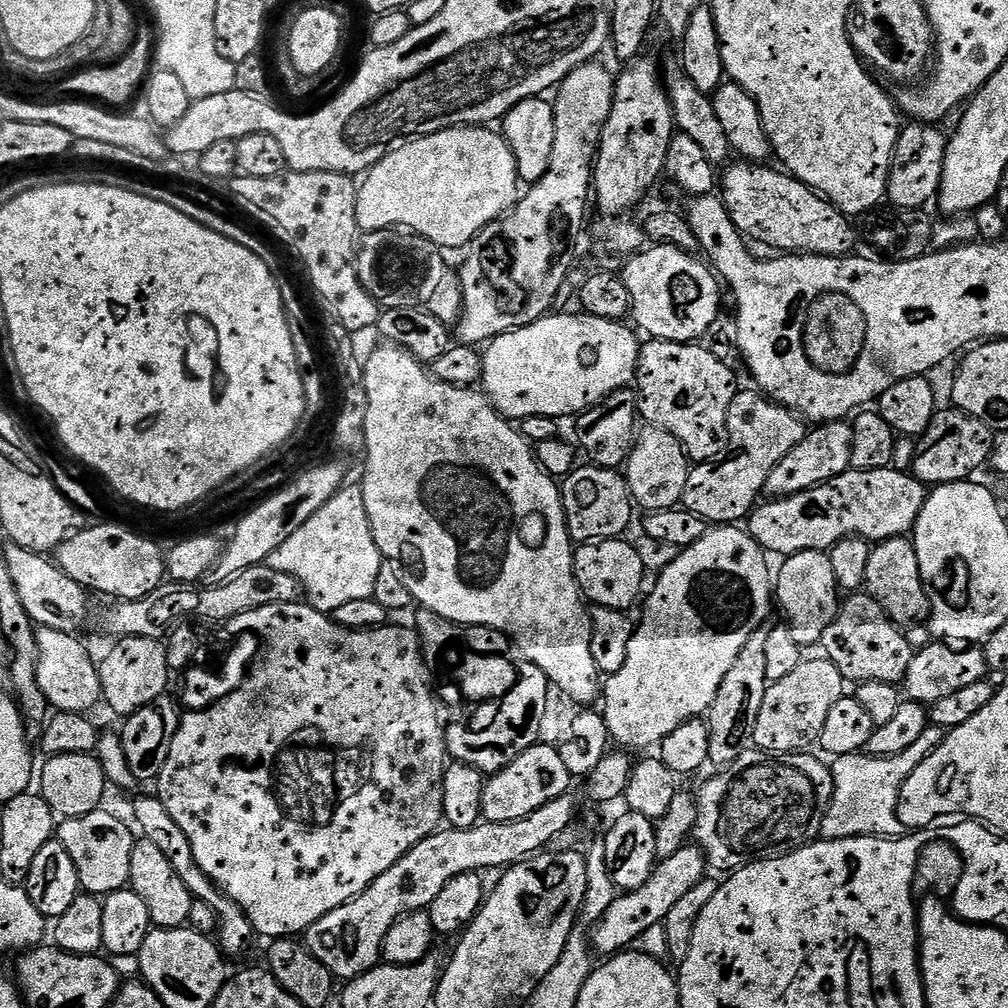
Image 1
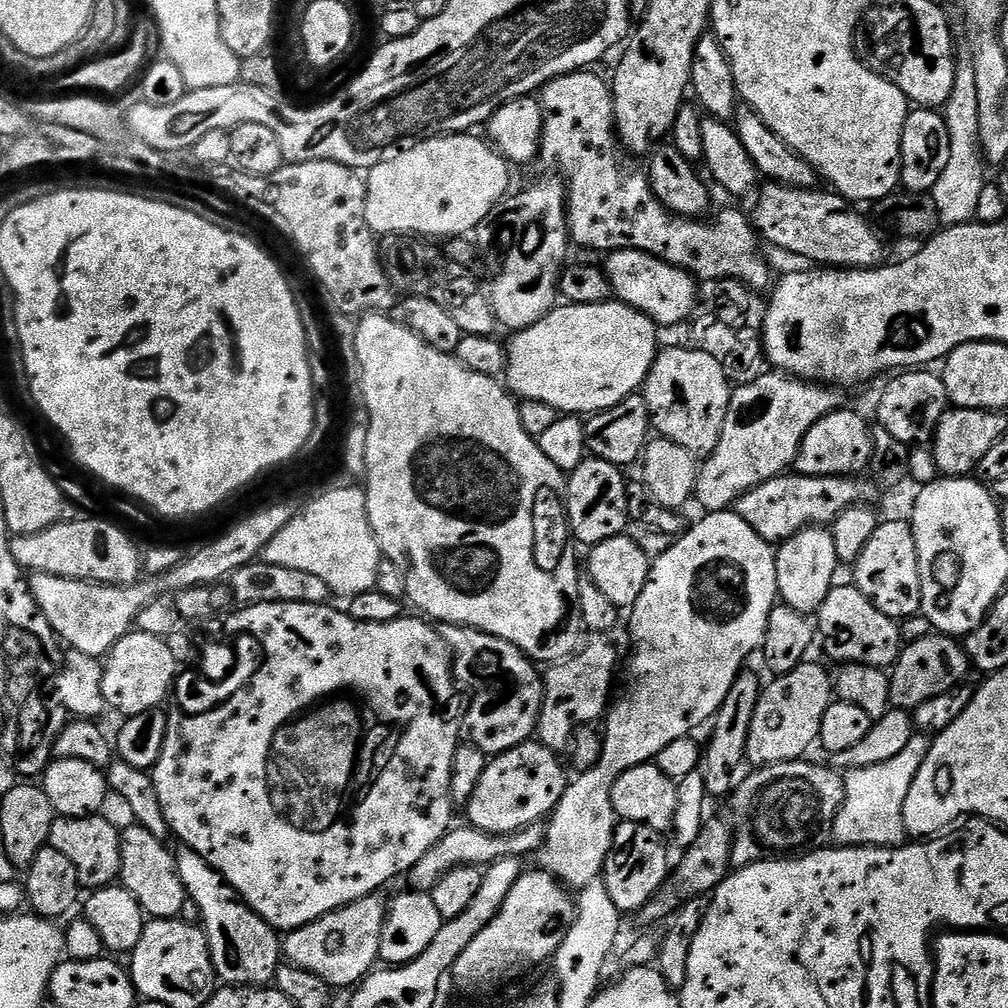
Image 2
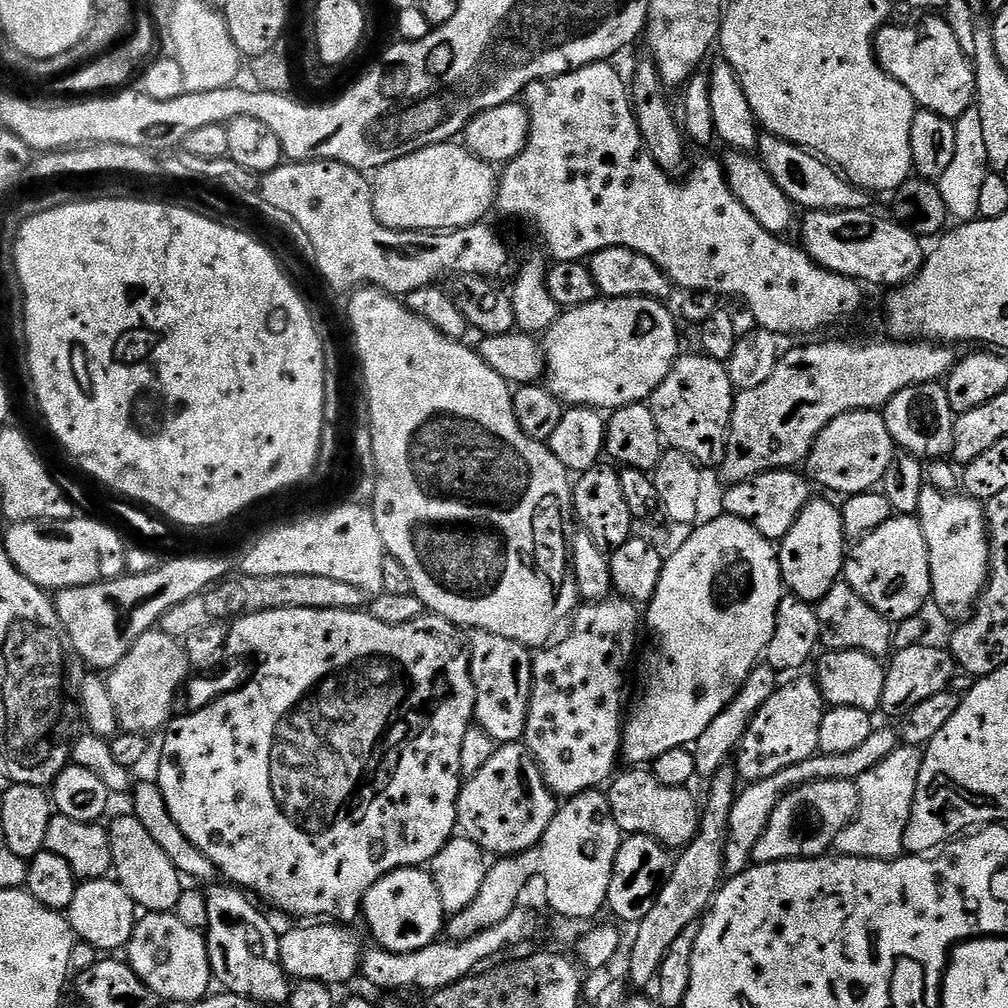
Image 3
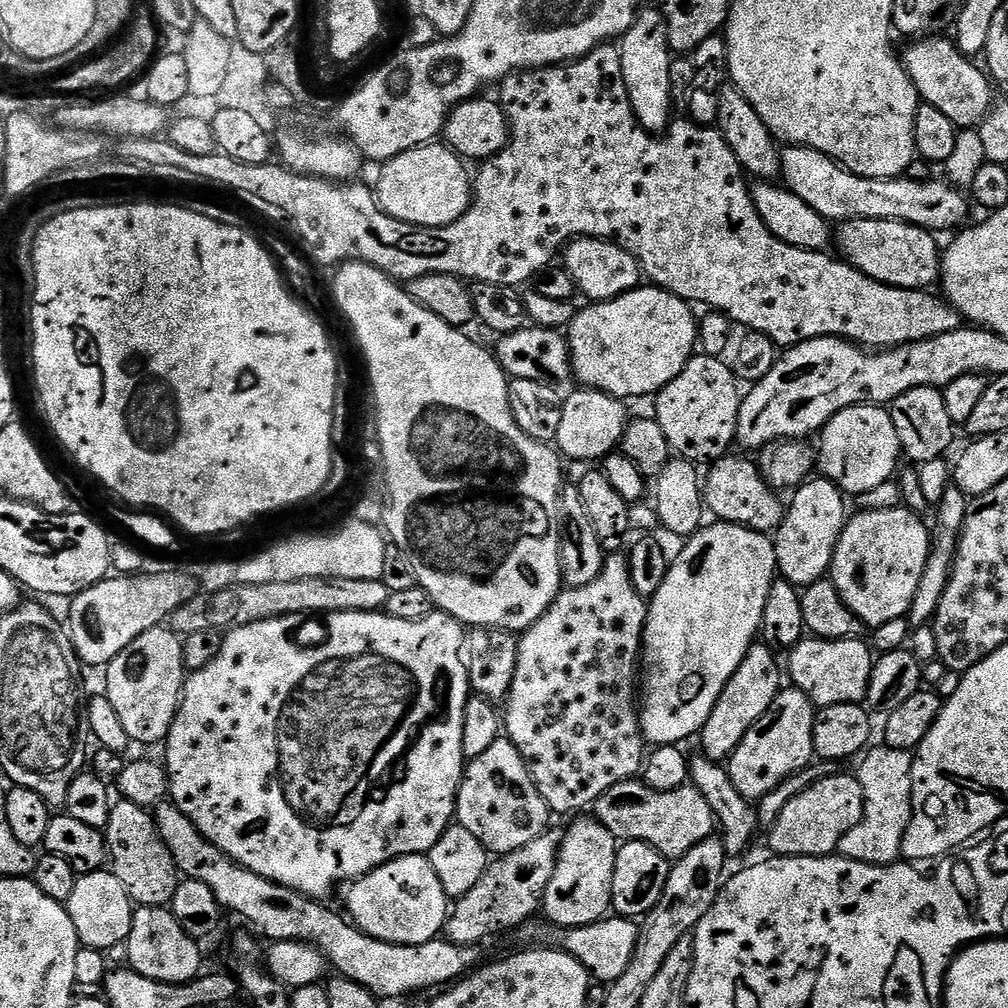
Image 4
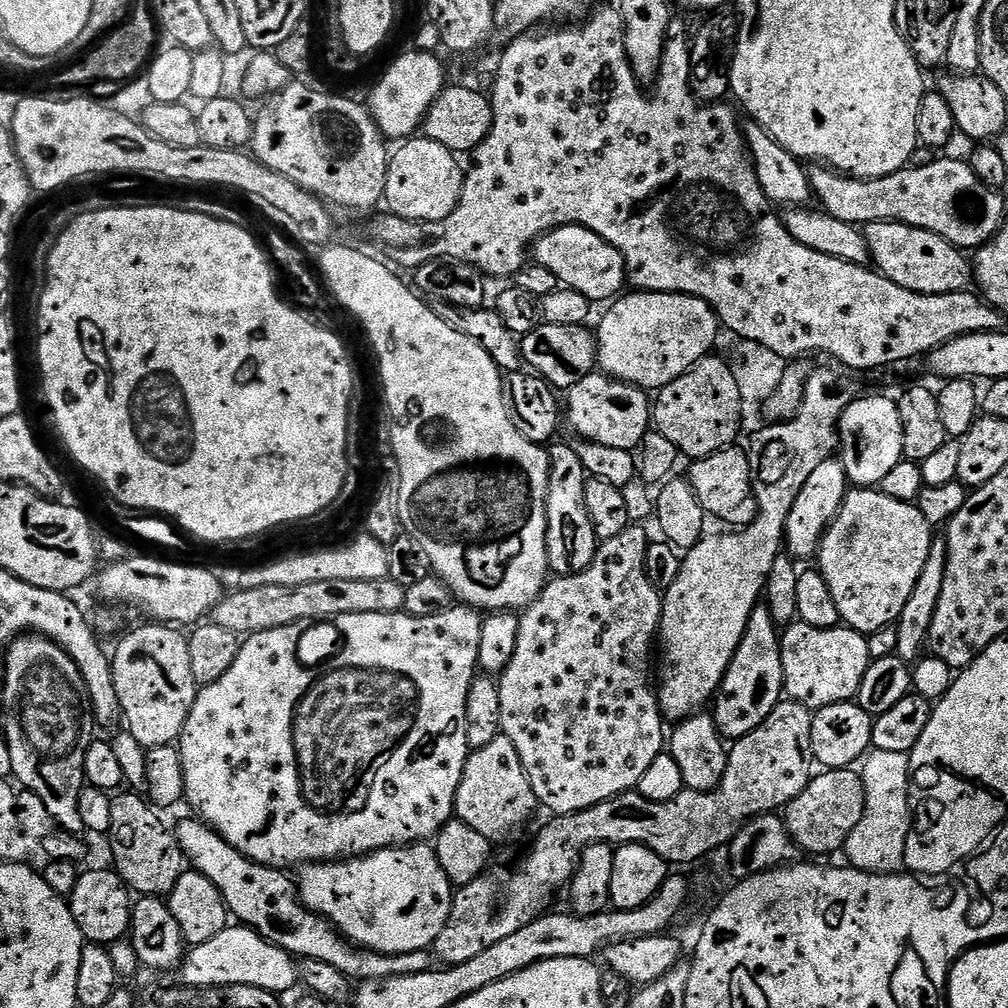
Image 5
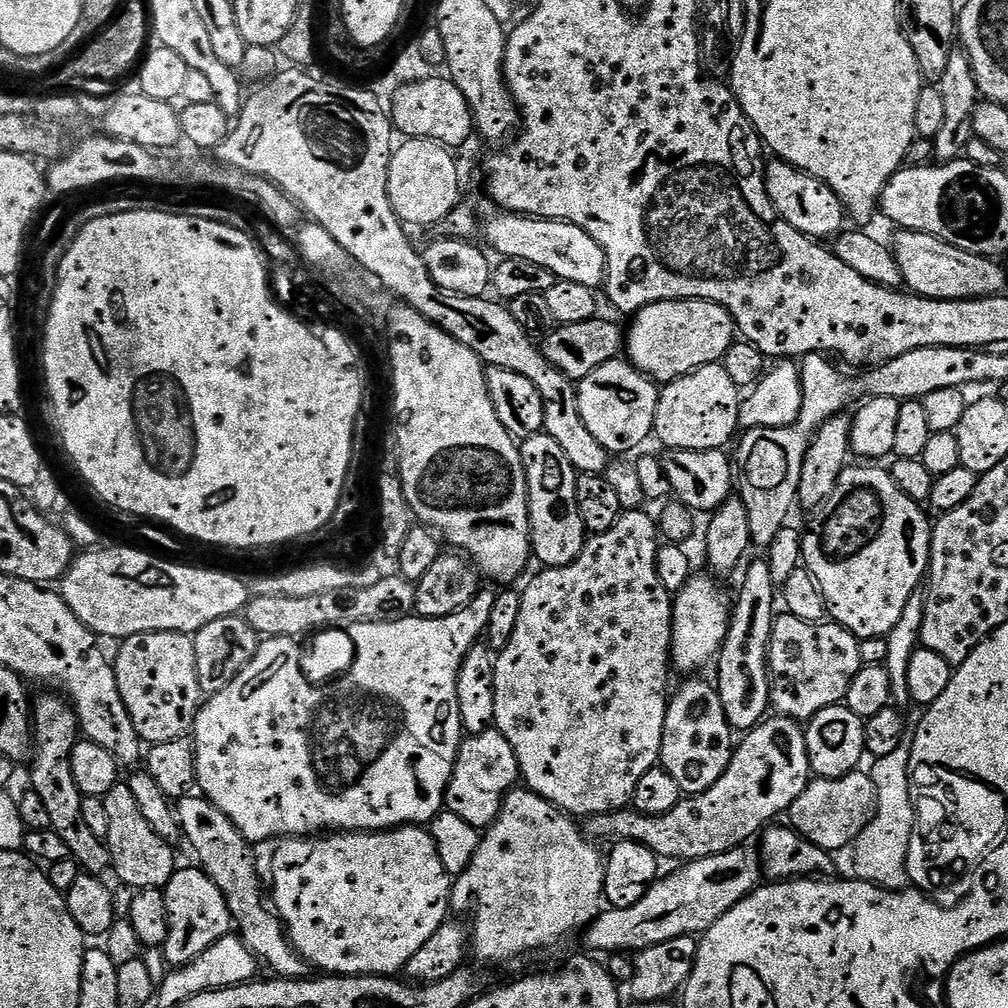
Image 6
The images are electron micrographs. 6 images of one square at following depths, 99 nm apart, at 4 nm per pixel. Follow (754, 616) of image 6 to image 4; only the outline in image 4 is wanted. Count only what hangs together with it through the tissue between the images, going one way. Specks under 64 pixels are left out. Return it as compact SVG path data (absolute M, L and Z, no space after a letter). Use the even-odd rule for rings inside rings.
M763 642L753 644L746 658L743 659L742 666L730 678L726 690L718 698L710 718L706 718L704 727L698 733L698 741L702 747L703 755L709 756L711 760L724 762L735 753L736 747L746 738L750 726L770 710L774 698L782 690L780 684L780 672L782 676L782 664L776 661L777 653Z

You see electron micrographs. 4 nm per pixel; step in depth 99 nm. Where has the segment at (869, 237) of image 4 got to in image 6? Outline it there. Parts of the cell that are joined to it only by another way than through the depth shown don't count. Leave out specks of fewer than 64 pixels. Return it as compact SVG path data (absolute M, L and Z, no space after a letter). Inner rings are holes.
M900 230L895 233L894 251L896 261L903 274L909 293L922 296L925 300L981 300L983 296L998 296L1005 291L1004 272L997 261L990 256L970 254L966 250L958 250L958 246L950 246L930 234Z

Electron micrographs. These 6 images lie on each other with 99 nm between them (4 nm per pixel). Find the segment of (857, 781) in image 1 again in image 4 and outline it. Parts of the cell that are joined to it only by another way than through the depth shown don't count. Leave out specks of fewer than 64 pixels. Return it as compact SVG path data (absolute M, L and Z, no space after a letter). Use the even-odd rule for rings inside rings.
M887 746L879 747L869 747L859 761L861 764L858 779L864 795L864 813L858 822L858 826L854 826L854 830L850 830L850 834L846 834L846 838L842 838L838 849L839 855L845 856L848 860L857 860L863 864L897 863L901 859L902 838L906 834L906 826L910 826L910 818L912 817L913 753L906 750L894 750Z

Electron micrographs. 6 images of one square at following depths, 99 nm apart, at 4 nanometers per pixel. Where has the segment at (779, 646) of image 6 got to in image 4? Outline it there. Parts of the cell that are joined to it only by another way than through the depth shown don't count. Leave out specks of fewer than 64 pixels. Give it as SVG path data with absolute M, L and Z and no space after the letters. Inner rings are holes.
M805 638L787 653L786 672L792 675L791 683L817 709L839 704L863 705L868 698L870 674L874 663L874 652L863 639L822 640Z

